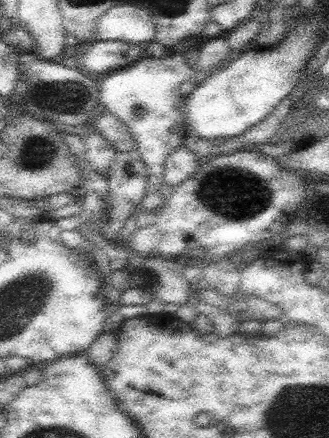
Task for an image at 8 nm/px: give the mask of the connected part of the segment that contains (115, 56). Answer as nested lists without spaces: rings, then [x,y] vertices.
[[[101,40],[95,42],[77,58],[77,68],[89,74],[99,72],[117,72],[121,68],[127,68],[131,64],[137,64],[141,54],[145,52],[145,46],[133,46],[119,40]]]

